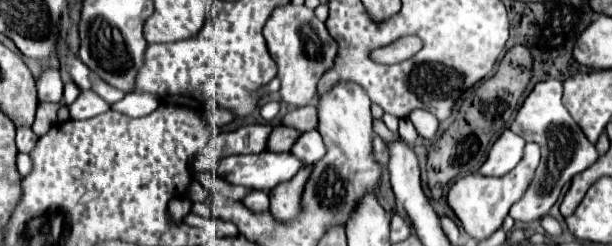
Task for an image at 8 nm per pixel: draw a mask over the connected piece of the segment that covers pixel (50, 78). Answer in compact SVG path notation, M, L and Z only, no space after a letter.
M44 69L36 79L38 99L58 103L62 99L62 79L58 69Z

